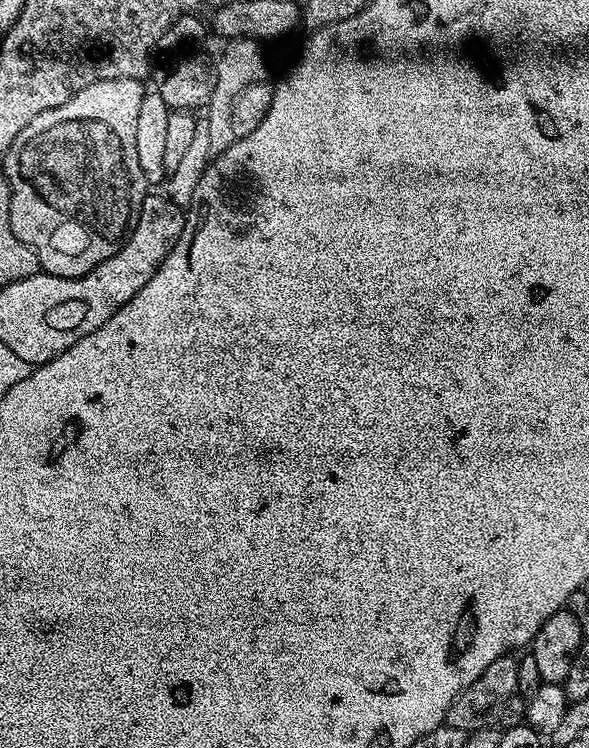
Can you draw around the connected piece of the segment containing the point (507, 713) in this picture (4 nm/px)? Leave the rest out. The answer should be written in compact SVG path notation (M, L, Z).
M509 654L499 656L470 686L466 686L454 698L454 702L448 711L446 723L463 732L473 732L479 728L491 728L499 726L507 730L516 727L526 716L526 700L518 690L518 666L517 657Z

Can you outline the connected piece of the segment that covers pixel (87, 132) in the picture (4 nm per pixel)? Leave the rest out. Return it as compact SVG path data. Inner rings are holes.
M99 80L94 82L90 86L86 86L86 90L75 92L69 100L62 102L57 108L51 108L38 114L38 118L34 118L28 123L20 131L18 138L14 138L8 151L3 153L4 172L2 172L2 176L10 186L10 226L17 238L26 242L26 246L30 246L30 250L34 250L34 254L38 254L40 267L47 275L61 276L67 280L84 276L102 262L106 262L106 258L118 254L118 250L124 244L132 225L135 224L136 215L140 213L140 207L146 195L146 181L142 174L142 166L138 166L138 146L136 145L138 109L142 107L145 91L145 85L138 80Z

